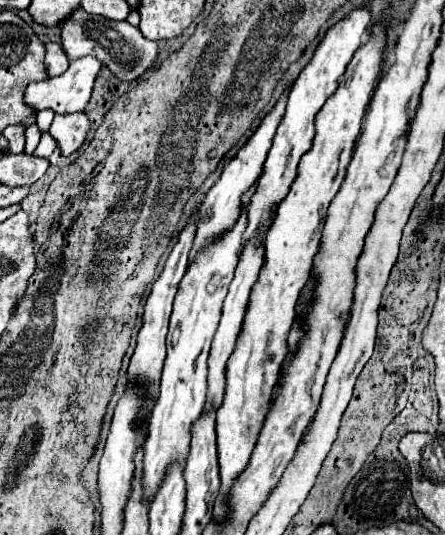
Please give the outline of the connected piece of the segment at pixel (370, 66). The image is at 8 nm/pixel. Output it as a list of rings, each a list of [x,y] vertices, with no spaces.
[[[379,17],[379,21],[375,21],[369,29],[369,39],[355,51],[353,59],[349,61],[337,91],[317,113],[313,145],[301,157],[297,177],[287,197],[281,201],[277,209],[277,219],[273,221],[265,237],[265,269],[261,269],[261,281],[257,281],[257,287],[253,287],[253,301],[249,301],[249,313],[245,315],[245,325],[241,329],[241,337],[237,339],[237,349],[233,351],[233,357],[229,357],[225,401],[217,411],[221,493],[213,507],[215,519],[223,519],[223,515],[227,513],[225,495],[233,479],[249,463],[251,451],[265,421],[271,389],[277,383],[281,357],[285,357],[285,333],[289,333],[289,325],[293,323],[299,291],[309,279],[329,203],[339,193],[345,181],[347,165],[361,133],[361,123],[367,113],[371,93],[381,79],[385,49],[387,19]]]

